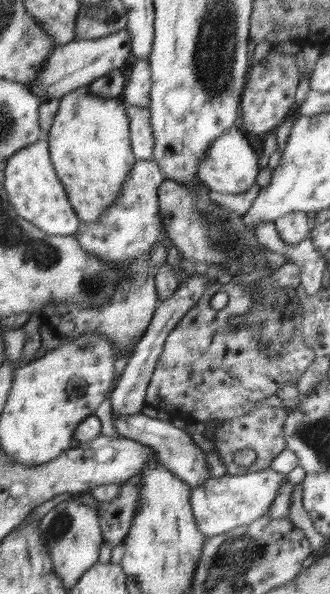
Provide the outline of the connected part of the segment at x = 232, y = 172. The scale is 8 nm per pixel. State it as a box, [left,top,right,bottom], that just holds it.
[196,126,258,196]

